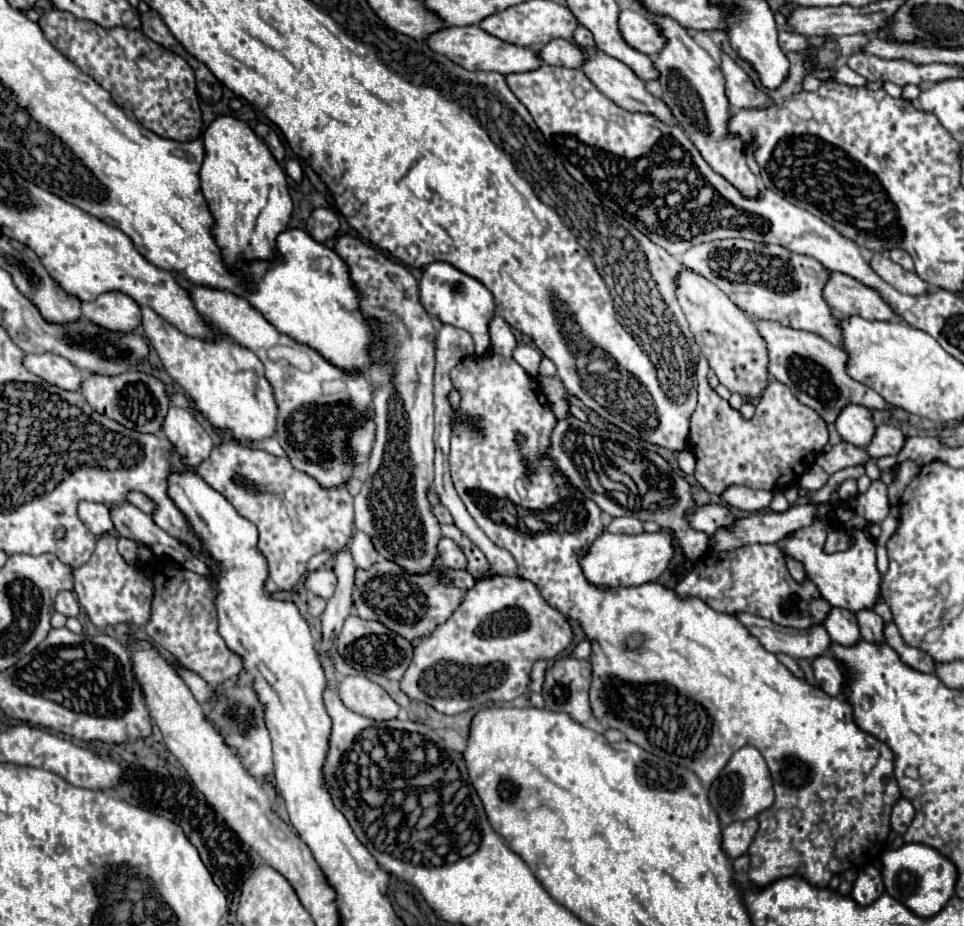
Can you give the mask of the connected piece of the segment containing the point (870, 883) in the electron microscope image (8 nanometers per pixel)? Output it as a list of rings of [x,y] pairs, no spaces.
[[[867,867],[859,873],[851,897],[857,905],[867,907],[871,903],[875,903],[879,897],[883,895],[883,881],[881,881],[881,873],[875,867]]]

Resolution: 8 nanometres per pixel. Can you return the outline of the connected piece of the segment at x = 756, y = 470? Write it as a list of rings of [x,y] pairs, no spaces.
[[[701,359],[697,363],[697,379],[699,379],[699,405],[691,417],[691,431],[689,431],[689,449],[697,459],[695,479],[697,483],[713,493],[721,495],[731,485],[745,485],[751,489],[785,489],[789,485],[797,485],[801,475],[815,463],[815,459],[823,453],[825,445],[829,443],[827,423],[821,415],[803,405],[787,385],[779,381],[771,381],[761,395],[753,419],[743,419],[743,415],[729,405],[729,401],[721,399],[717,391],[707,381],[707,361]]]

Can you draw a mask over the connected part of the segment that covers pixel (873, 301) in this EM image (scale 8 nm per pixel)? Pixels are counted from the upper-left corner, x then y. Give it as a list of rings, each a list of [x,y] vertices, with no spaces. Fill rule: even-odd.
[[[829,273],[829,279],[823,287],[823,297],[831,309],[841,311],[837,315],[859,315],[859,317],[865,317],[869,321],[893,321],[893,319],[897,319],[897,315],[889,309],[889,305],[885,305],[885,301],[881,301],[881,297],[875,289],[865,287],[859,281],[855,281],[853,277],[843,275],[843,273]]]

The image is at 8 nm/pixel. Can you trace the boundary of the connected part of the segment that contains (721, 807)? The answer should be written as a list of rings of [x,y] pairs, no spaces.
[[[745,745],[739,751],[735,751],[729,763],[719,773],[719,777],[709,787],[709,801],[723,825],[741,819],[751,819],[767,811],[773,805],[773,783],[763,755],[751,745]]]

